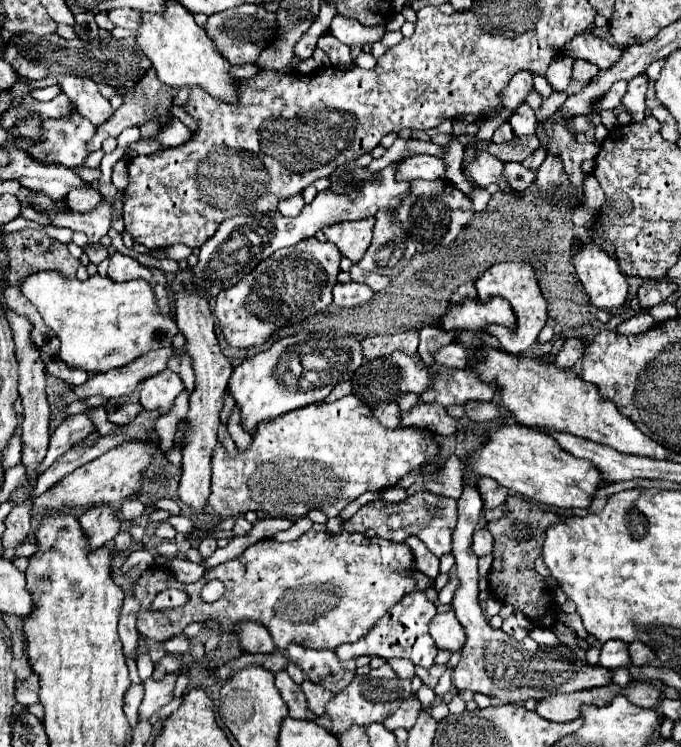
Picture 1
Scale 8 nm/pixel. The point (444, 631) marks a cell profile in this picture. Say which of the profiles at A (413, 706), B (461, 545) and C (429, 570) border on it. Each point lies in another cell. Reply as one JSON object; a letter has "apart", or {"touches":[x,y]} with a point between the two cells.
{"A":"apart","B":{"touches":[462,627]},"C":"apart"}

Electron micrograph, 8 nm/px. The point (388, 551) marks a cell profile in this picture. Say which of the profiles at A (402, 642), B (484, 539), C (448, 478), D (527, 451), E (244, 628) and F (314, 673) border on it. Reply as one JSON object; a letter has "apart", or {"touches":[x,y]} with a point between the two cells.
{"A":{"touches":[376,622]},"B":"apart","C":"apart","D":"apart","E":{"touches":[259,624]},"F":{"touches":[307,647]}}

